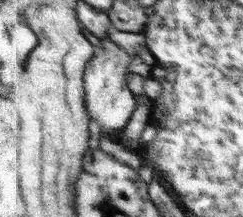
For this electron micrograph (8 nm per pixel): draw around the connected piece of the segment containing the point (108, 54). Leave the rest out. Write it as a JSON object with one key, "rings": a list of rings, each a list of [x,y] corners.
{"rings":[[[109,28],[107,38],[99,39],[101,48],[97,50],[93,60],[87,64],[85,75],[86,108],[90,117],[98,122],[102,132],[112,138],[117,132],[127,127],[137,109],[137,95],[130,89],[128,73],[129,65],[135,65],[139,57],[131,56],[121,46],[111,40],[110,35],[116,28]]]}

